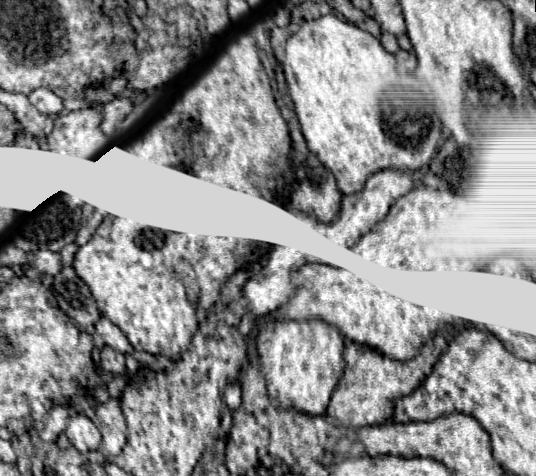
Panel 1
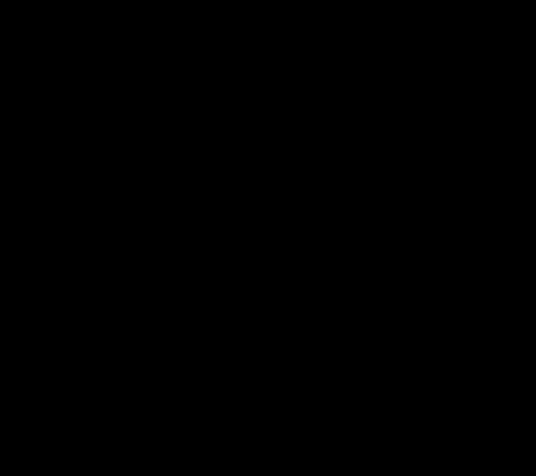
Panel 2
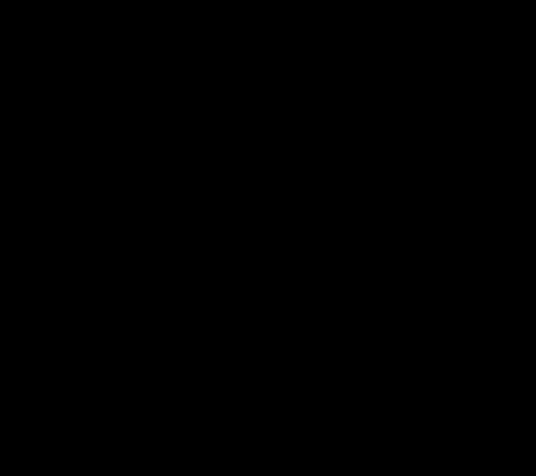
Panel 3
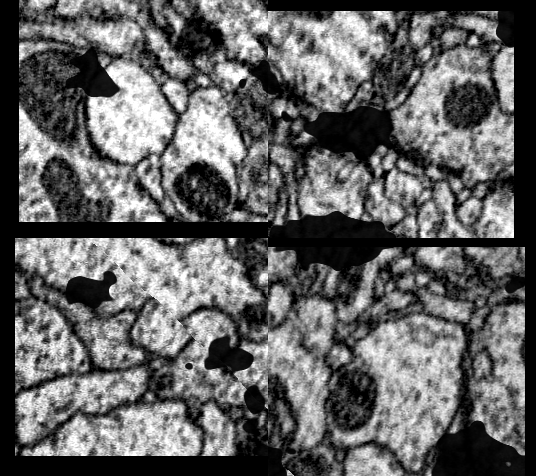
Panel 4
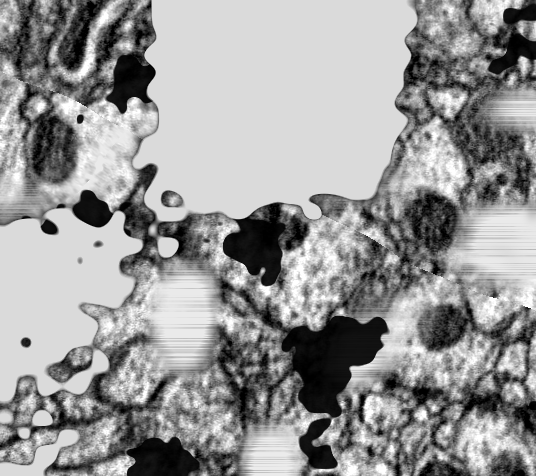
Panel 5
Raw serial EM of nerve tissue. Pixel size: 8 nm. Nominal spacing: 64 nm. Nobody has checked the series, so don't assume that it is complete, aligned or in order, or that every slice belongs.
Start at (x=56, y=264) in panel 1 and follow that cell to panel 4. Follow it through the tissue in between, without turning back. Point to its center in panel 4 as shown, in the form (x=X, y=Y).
(x=419, y=31)

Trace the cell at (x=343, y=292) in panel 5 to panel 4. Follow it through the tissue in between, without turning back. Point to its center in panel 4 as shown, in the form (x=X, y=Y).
(x=33, y=183)

